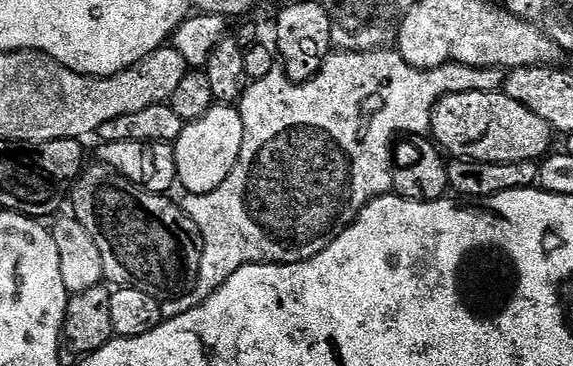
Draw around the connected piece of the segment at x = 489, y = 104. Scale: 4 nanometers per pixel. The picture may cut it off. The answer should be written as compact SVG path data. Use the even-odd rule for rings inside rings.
M473 90L445 94L434 106L430 134L451 159L467 158L473 162L538 162L552 150L548 123L540 120L536 112L528 112L524 104L516 104L505 92Z

